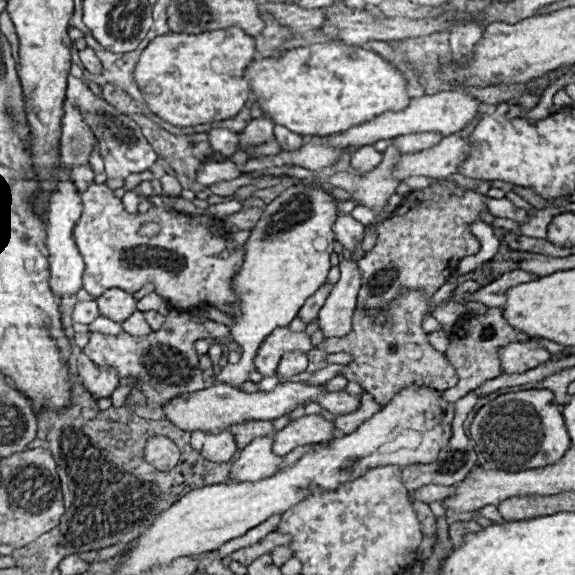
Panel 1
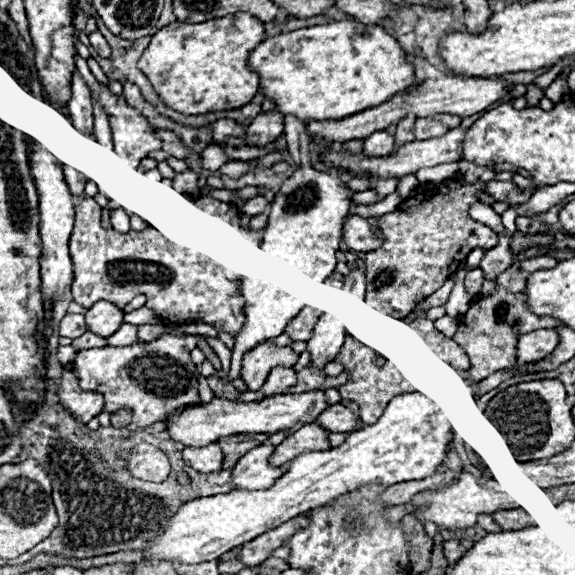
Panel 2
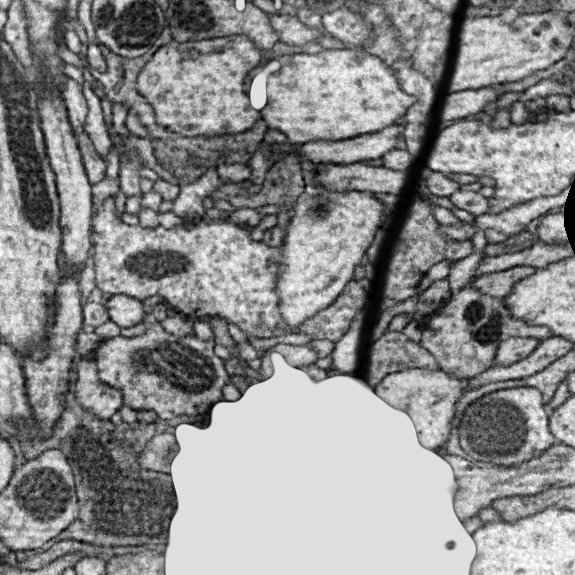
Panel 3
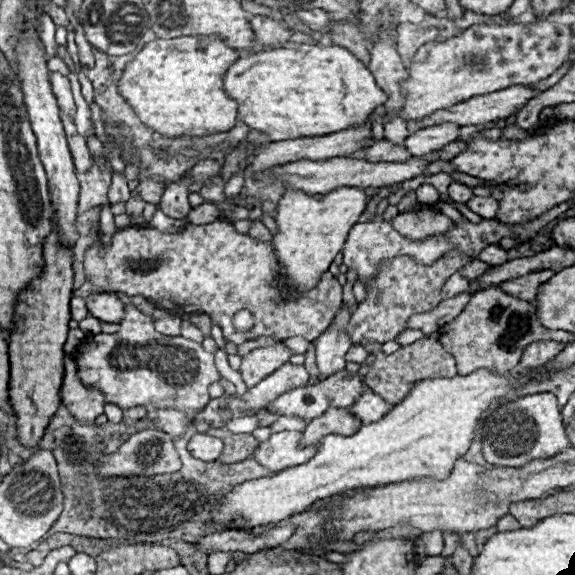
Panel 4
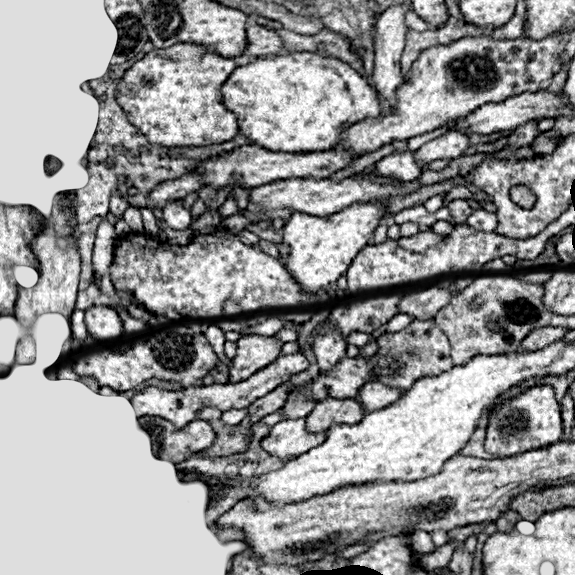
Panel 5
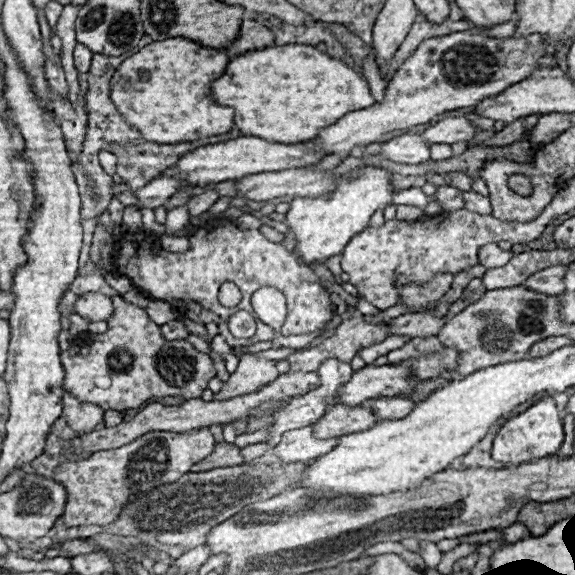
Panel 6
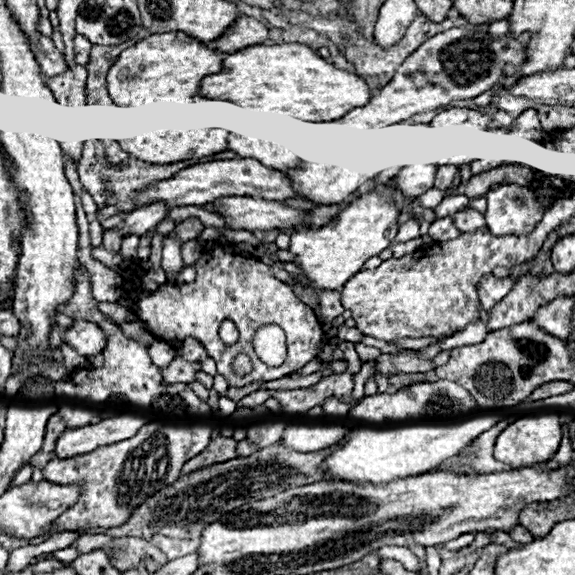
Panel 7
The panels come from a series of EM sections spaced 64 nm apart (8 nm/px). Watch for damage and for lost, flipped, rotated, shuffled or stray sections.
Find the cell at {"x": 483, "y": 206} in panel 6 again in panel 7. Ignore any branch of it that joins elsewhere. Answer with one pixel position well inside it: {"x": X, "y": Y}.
{"x": 469, "y": 221}

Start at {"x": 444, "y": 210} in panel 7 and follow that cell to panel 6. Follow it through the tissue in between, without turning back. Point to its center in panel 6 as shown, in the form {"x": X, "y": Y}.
{"x": 462, "y": 181}

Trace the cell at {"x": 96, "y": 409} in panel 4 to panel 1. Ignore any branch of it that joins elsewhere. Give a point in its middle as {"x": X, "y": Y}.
{"x": 100, "y": 384}

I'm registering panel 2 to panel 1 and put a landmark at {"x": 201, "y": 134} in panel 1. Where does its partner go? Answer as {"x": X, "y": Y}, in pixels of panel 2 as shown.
{"x": 213, "y": 119}

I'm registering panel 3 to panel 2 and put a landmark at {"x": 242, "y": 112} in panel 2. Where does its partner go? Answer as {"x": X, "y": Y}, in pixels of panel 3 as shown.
{"x": 247, "y": 132}

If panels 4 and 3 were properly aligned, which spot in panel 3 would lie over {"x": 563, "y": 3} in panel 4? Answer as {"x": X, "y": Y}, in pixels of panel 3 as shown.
{"x": 550, "y": 0}

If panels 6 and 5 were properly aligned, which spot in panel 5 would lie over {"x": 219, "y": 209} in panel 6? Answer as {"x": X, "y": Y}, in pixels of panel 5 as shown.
{"x": 221, "y": 219}

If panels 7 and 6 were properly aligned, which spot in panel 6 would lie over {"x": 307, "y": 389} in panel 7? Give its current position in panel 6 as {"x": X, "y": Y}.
{"x": 309, "y": 355}

